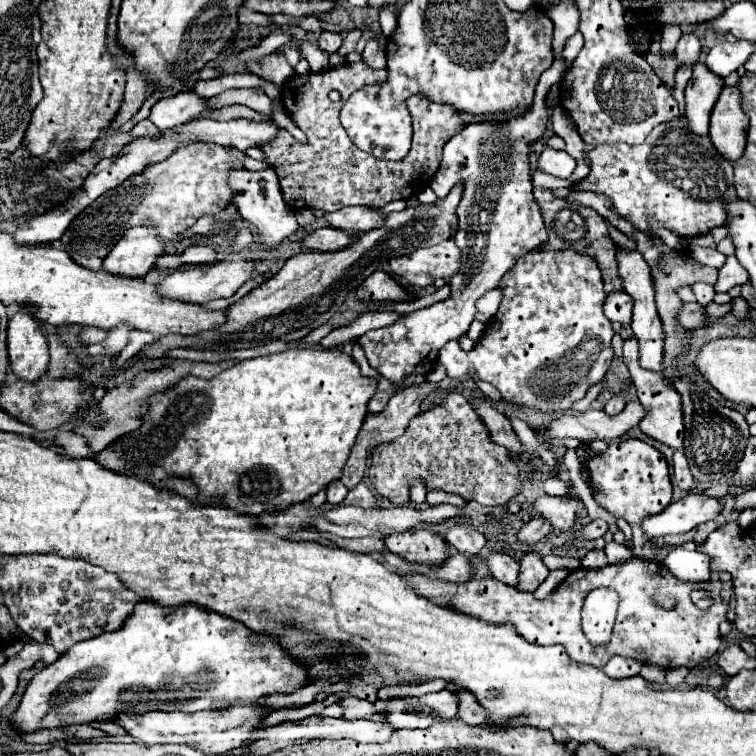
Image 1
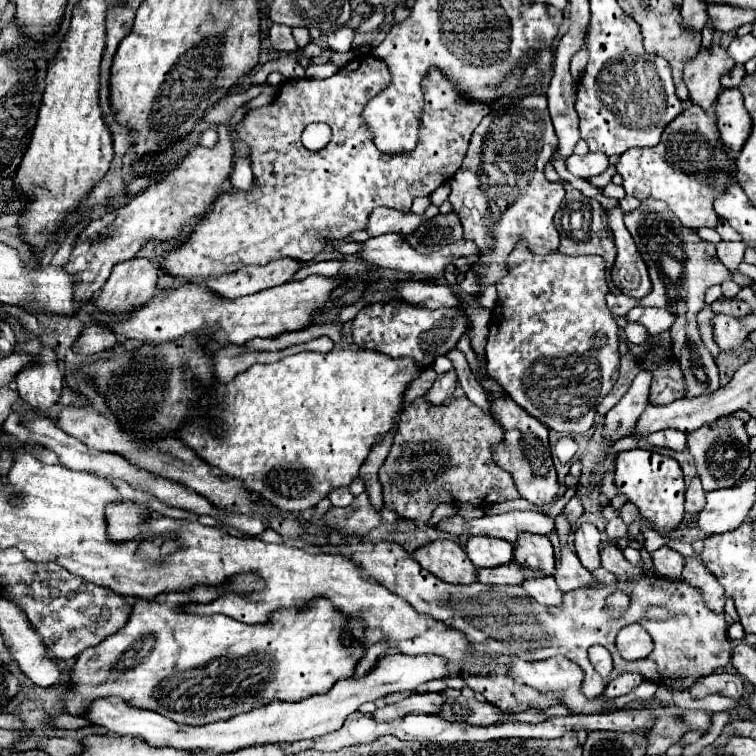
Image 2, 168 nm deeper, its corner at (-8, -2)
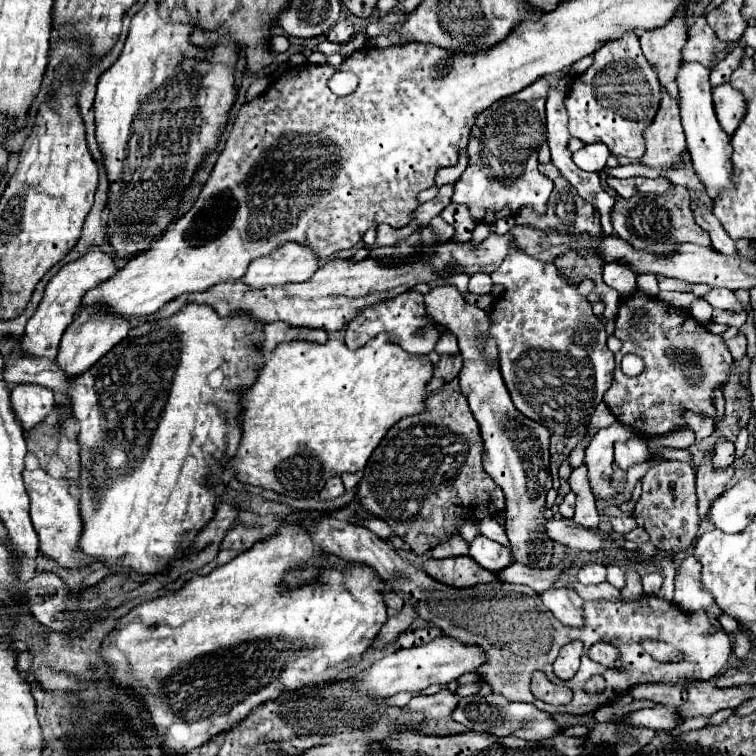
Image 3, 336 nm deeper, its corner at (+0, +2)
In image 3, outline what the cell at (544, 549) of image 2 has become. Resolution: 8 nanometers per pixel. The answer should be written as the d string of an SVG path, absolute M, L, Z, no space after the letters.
M439 285L439 287L433 287L427 295L425 295L425 309L427 309L427 313L439 323L439 325L443 325L443 327L447 327L455 337L457 337L457 341L459 341L459 351L461 351L461 357L463 357L463 369L461 369L461 373L459 373L459 383L461 383L461 391L463 391L463 395L467 397L467 401L469 401L469 407L471 407L471 413L473 413L473 417L475 417L475 421L479 423L479 427L481 427L481 439L483 439L483 469L487 471L487 475L503 489L503 493L505 493L505 497L507 497L507 519L505 519L505 531L507 531L507 537L509 537L509 543L511 543L511 557L515 559L515 561L519 561L519 563L525 563L525 565L529 565L529 567L549 567L549 561L551 561L551 555L553 555L553 541L543 533L543 521L545 521L545 517L543 517L543 513L541 513L541 509L545 507L545 495L547 495L547 491L551 489L551 475L549 475L549 429L547 427L543 427L543 425L539 425L539 423L535 423L535 421L531 421L531 419L527 419L523 413L519 413L517 409L515 409L515 405L513 405L513 401L511 401L511 397L509 397L509 391L507 391L507 387L505 387L505 383L503 383L503 377L501 377L501 373L499 373L499 359L497 359L497 345L495 345L495 341L491 341L491 337L487 337L487 329L489 329L489 313L485 311L485 309L479 309L477 305L471 305L471 303L467 303L465 299L463 299L463 295L453 287L453 285Z

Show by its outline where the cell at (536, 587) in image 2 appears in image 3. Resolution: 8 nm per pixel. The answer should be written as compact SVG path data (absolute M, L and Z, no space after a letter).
M547 589L541 593L541 601L543 605L563 623L563 625L571 625L571 627L579 627L583 625L581 621L581 609L583 609L583 599L571 591L571 589Z

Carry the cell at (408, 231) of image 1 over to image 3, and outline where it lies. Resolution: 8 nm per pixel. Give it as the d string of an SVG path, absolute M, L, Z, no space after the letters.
M435 217L429 225L425 225L421 231L421 243L423 245L437 245L437 243L445 243L455 235L455 229L441 217Z

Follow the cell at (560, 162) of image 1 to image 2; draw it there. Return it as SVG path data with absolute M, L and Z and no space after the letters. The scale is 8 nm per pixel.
M587 153L587 155L571 155L567 161L565 161L567 169L577 175L577 177L583 177L583 179L589 179L593 175L599 175L603 173L607 167L609 167L609 159L607 155L603 153Z

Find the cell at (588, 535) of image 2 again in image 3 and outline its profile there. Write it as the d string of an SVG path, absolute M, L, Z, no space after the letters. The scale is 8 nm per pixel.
M583 563L577 571L577 579L585 585L603 583L607 579L605 577L605 565L603 563Z

